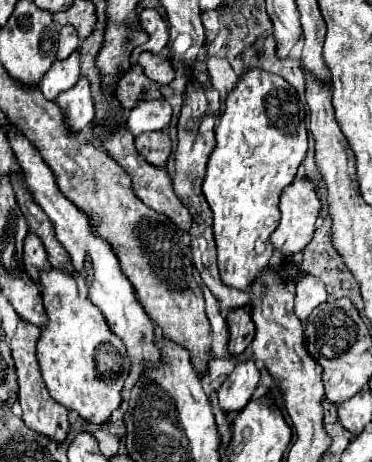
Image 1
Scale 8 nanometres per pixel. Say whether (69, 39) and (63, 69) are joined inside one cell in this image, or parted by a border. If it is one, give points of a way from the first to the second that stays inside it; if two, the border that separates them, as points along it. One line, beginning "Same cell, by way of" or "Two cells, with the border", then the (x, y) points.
Two cells, with the border (57, 59), (66, 60), (66, 58), (69, 58), (75, 51), (79, 51)

